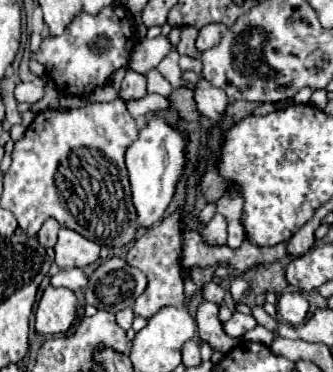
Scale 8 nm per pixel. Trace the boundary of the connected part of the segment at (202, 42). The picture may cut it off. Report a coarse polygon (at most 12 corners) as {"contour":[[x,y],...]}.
{"contour":[[207,24],[199,30],[201,52],[219,44],[227,32],[225,24]]}

